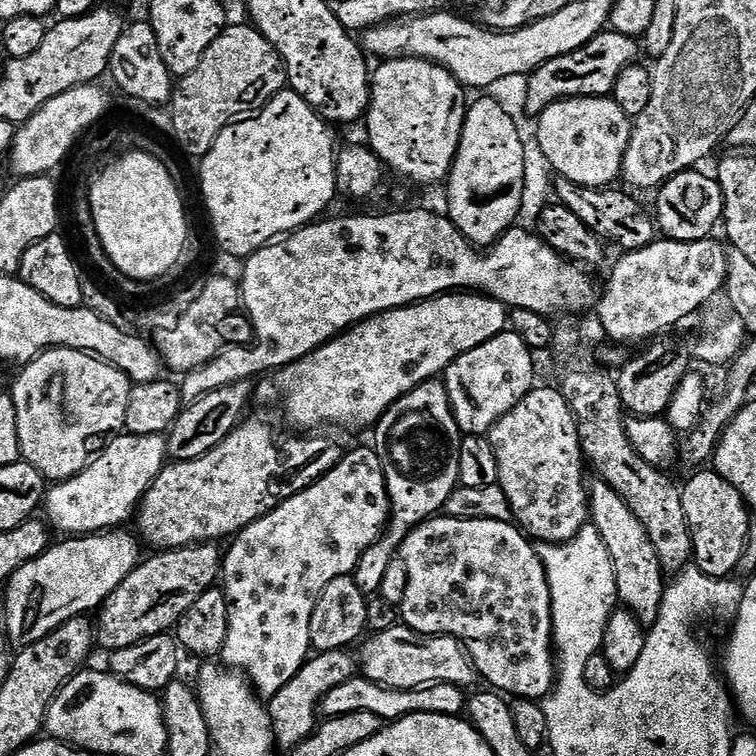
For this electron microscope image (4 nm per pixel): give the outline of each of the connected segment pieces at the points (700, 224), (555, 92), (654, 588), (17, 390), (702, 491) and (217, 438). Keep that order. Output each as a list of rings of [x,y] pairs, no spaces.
[[[689,170],[672,176],[661,184],[656,196],[654,219],[659,231],[667,239],[694,242],[707,240],[717,231],[718,225],[724,219],[724,195],[720,189],[719,180],[708,176],[701,170]]]
[[[611,30],[600,32],[590,38],[582,50],[574,50],[574,54],[562,54],[562,58],[550,58],[550,62],[533,70],[526,80],[528,89],[524,92],[524,108],[532,118],[538,118],[559,100],[573,100],[575,96],[611,97],[618,74],[622,74],[628,64],[637,63],[641,52],[641,45],[633,37]]]
[[[596,478],[593,481],[588,494],[590,522],[596,527],[602,542],[606,544],[606,550],[610,552],[617,601],[630,614],[634,614],[640,625],[650,626],[660,617],[666,587],[666,573],[660,564],[658,550],[654,550],[654,542],[650,542],[646,528],[642,526],[642,522],[638,522],[638,518],[634,518],[634,510],[630,510],[630,506],[622,502],[619,494],[604,480]]]
[[[51,348],[19,369],[10,395],[14,411],[18,413],[18,446],[23,463],[34,466],[44,476],[45,481],[59,482],[74,478],[86,470],[93,460],[103,452],[113,436],[124,432],[126,422],[126,402],[130,398],[133,383],[122,370],[112,364],[91,356],[89,352],[79,352],[73,348]]]
[[[714,470],[697,472],[700,473],[690,477],[688,485],[683,485],[680,493],[682,510],[686,510],[686,522],[692,535],[692,560],[695,567],[701,568],[706,575],[728,578],[733,575],[738,558],[748,542],[750,509],[742,494],[734,490],[726,478]]]
[[[243,380],[234,382],[228,388],[214,390],[201,400],[191,401],[182,409],[172,429],[166,433],[169,457],[173,461],[193,460],[202,458],[202,454],[214,450],[214,446],[218,446],[218,442],[225,440],[236,429],[237,424],[241,423],[245,415],[243,412],[247,410],[252,396],[254,400],[253,381]]]

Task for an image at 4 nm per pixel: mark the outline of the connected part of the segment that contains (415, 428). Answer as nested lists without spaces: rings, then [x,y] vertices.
[[[443,379],[422,382],[398,398],[398,402],[387,408],[383,418],[374,425],[375,432],[374,447],[386,474],[390,519],[383,536],[364,551],[362,558],[358,558],[358,566],[351,574],[365,598],[379,593],[386,569],[392,560],[397,559],[405,538],[416,529],[416,525],[443,513],[444,503],[460,482],[458,450],[462,433],[452,413]]]

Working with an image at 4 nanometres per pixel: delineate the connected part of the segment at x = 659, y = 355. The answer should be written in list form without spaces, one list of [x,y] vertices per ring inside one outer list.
[[[660,338],[655,342],[649,343],[645,352],[640,352],[636,357],[629,359],[627,363],[619,369],[616,376],[616,385],[620,391],[620,397],[624,403],[625,409],[632,416],[659,416],[663,417],[670,406],[670,398],[674,398],[674,394],[678,390],[678,382],[682,382],[682,378],[690,370],[688,364],[688,356],[690,360],[690,348],[684,345],[680,340],[664,340],[668,338]]]

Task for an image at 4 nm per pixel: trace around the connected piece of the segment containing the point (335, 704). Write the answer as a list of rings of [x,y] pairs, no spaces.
[[[353,678],[342,682],[342,686],[334,686],[334,690],[330,690],[330,694],[326,694],[322,701],[322,712],[325,717],[369,712],[378,714],[381,722],[401,720],[415,712],[460,716],[465,708],[466,692],[459,684],[429,684],[422,688],[384,688],[363,678]]]

